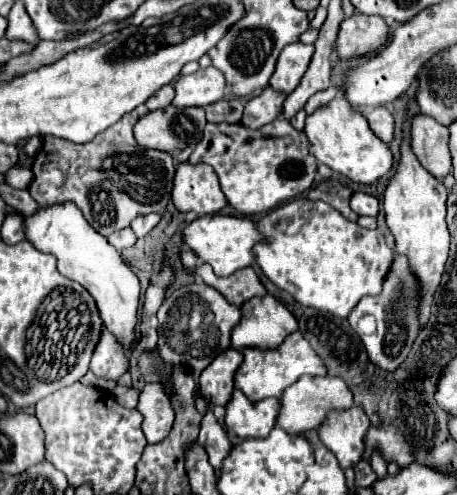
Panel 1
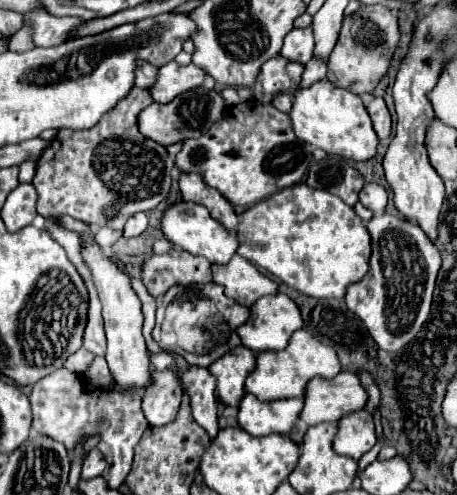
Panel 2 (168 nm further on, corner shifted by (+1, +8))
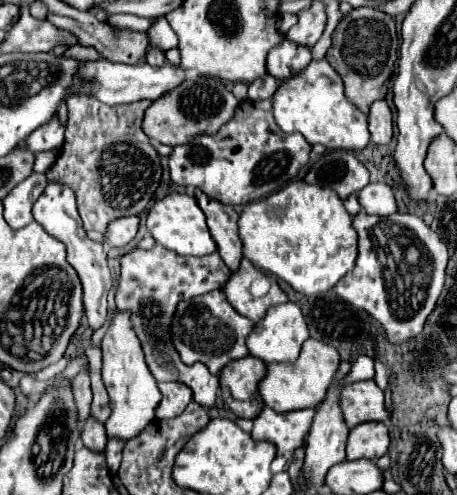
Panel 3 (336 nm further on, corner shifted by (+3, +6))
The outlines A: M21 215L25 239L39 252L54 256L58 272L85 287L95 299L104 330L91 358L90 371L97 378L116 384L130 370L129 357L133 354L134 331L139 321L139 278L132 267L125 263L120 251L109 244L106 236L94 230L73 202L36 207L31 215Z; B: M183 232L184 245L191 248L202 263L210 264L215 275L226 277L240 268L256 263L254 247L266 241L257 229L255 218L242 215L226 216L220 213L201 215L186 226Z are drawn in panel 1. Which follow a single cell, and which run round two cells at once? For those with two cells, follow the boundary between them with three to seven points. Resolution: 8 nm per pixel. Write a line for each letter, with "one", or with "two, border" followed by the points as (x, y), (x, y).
A: two, border (104, 329), (110, 331), (115, 336), (128, 357)
B: one

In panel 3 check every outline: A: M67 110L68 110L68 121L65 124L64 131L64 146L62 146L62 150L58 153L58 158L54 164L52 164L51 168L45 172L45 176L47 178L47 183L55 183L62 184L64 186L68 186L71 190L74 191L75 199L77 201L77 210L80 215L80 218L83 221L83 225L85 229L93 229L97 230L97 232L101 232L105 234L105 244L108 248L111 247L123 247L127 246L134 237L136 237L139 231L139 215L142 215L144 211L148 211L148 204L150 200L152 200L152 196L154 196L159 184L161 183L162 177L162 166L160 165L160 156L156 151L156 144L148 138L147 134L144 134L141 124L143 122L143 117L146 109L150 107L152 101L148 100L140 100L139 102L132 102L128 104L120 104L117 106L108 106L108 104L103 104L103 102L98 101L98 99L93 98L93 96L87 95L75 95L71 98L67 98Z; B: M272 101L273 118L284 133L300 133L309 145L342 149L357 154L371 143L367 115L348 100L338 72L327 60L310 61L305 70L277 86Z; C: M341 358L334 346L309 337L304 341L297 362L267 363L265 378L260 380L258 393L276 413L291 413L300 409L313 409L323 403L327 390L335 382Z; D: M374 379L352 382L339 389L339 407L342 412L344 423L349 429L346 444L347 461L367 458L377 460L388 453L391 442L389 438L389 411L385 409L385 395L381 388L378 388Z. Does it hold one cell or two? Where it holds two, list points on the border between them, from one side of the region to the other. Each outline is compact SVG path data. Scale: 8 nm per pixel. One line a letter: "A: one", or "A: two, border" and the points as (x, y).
A: two, border (138, 216), (126, 215), (117, 217), (107, 225), (106, 234)
B: one
C: one
D: two, border (387, 423), (371, 420), (349, 429)

